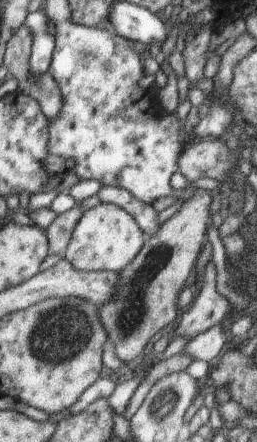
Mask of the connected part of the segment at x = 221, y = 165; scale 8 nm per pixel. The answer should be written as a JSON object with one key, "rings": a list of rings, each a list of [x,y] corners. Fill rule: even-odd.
{"rings":[[[208,136],[185,147],[178,166],[188,182],[194,182],[199,177],[225,181],[234,167],[234,160],[223,139]]]}

